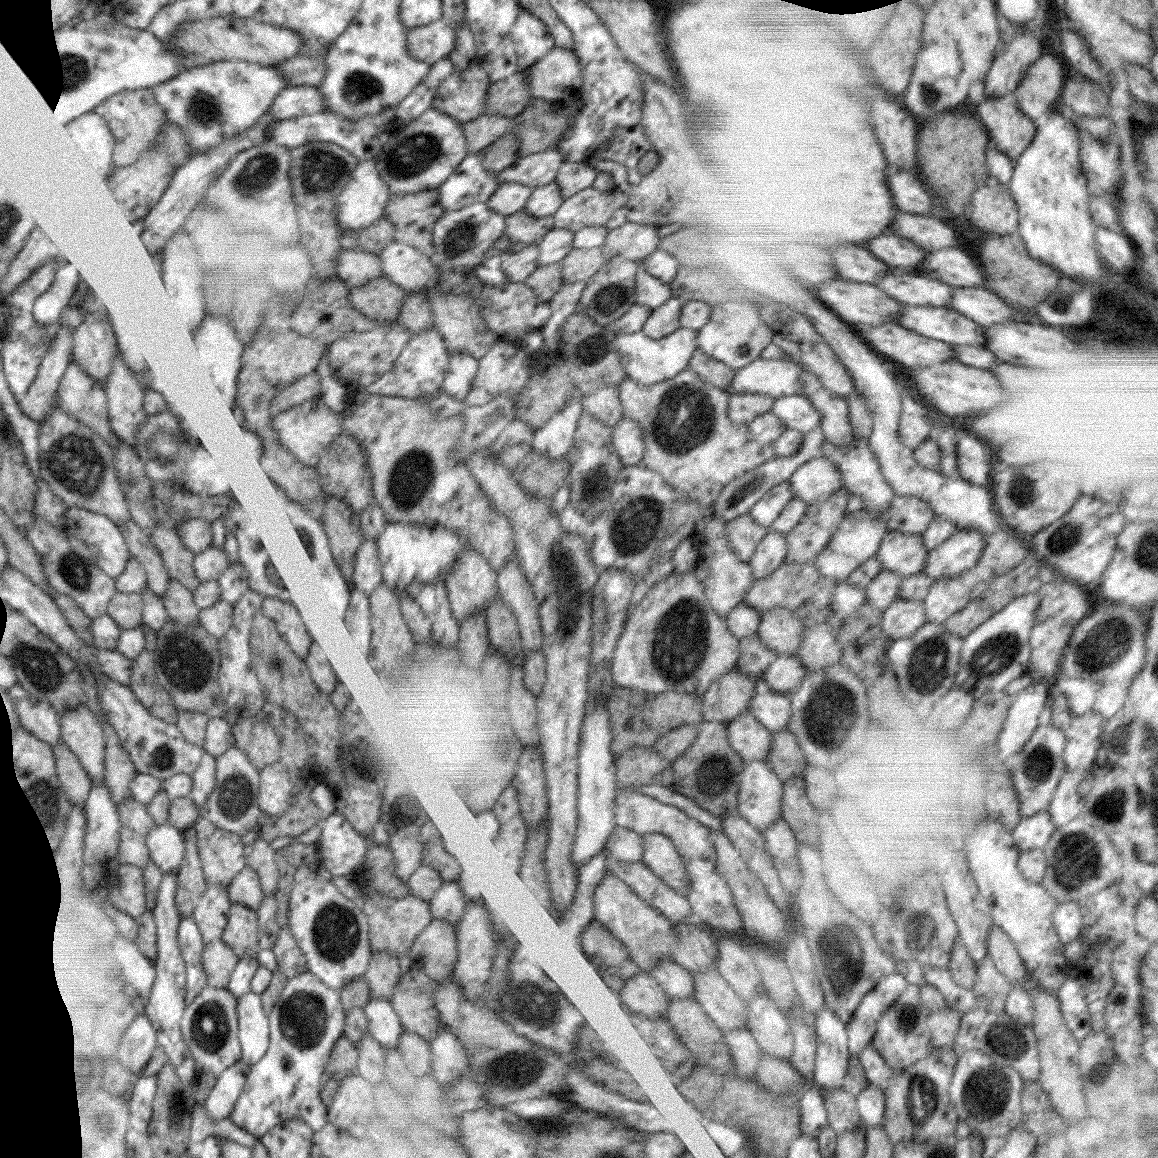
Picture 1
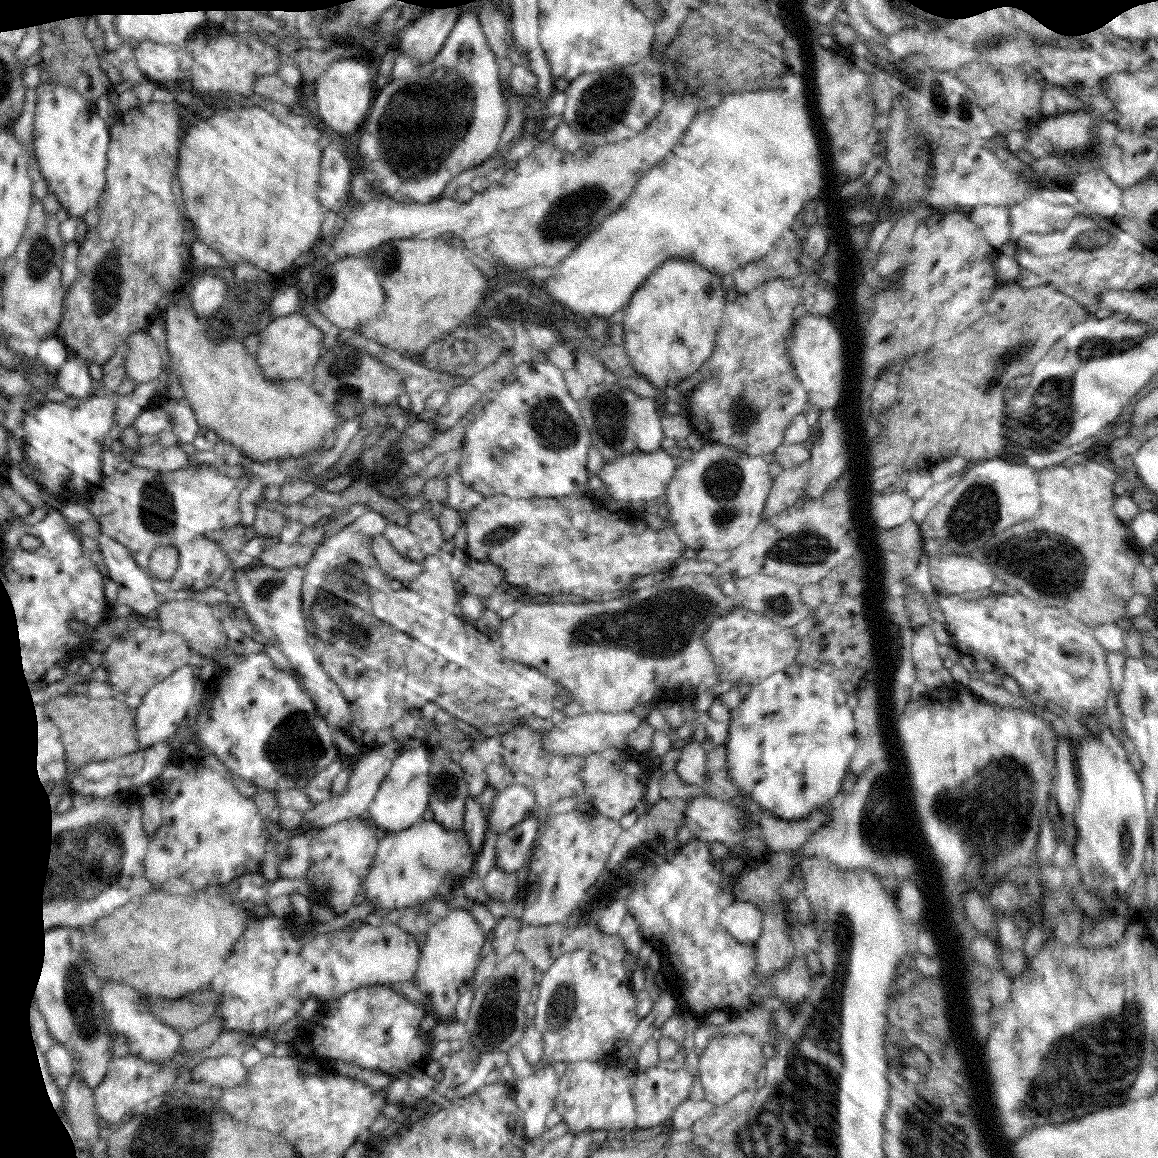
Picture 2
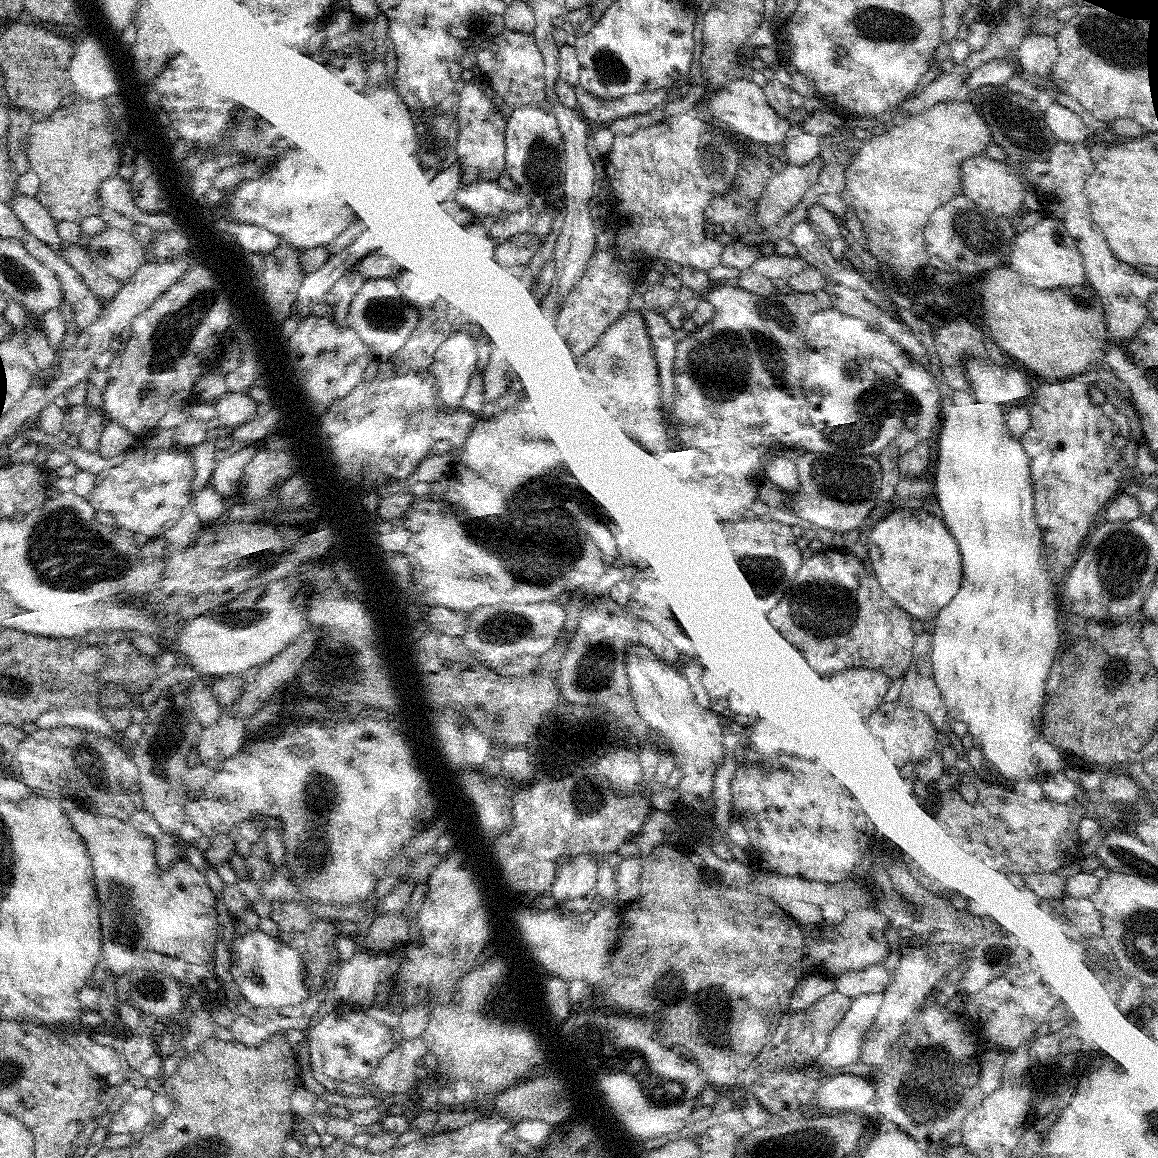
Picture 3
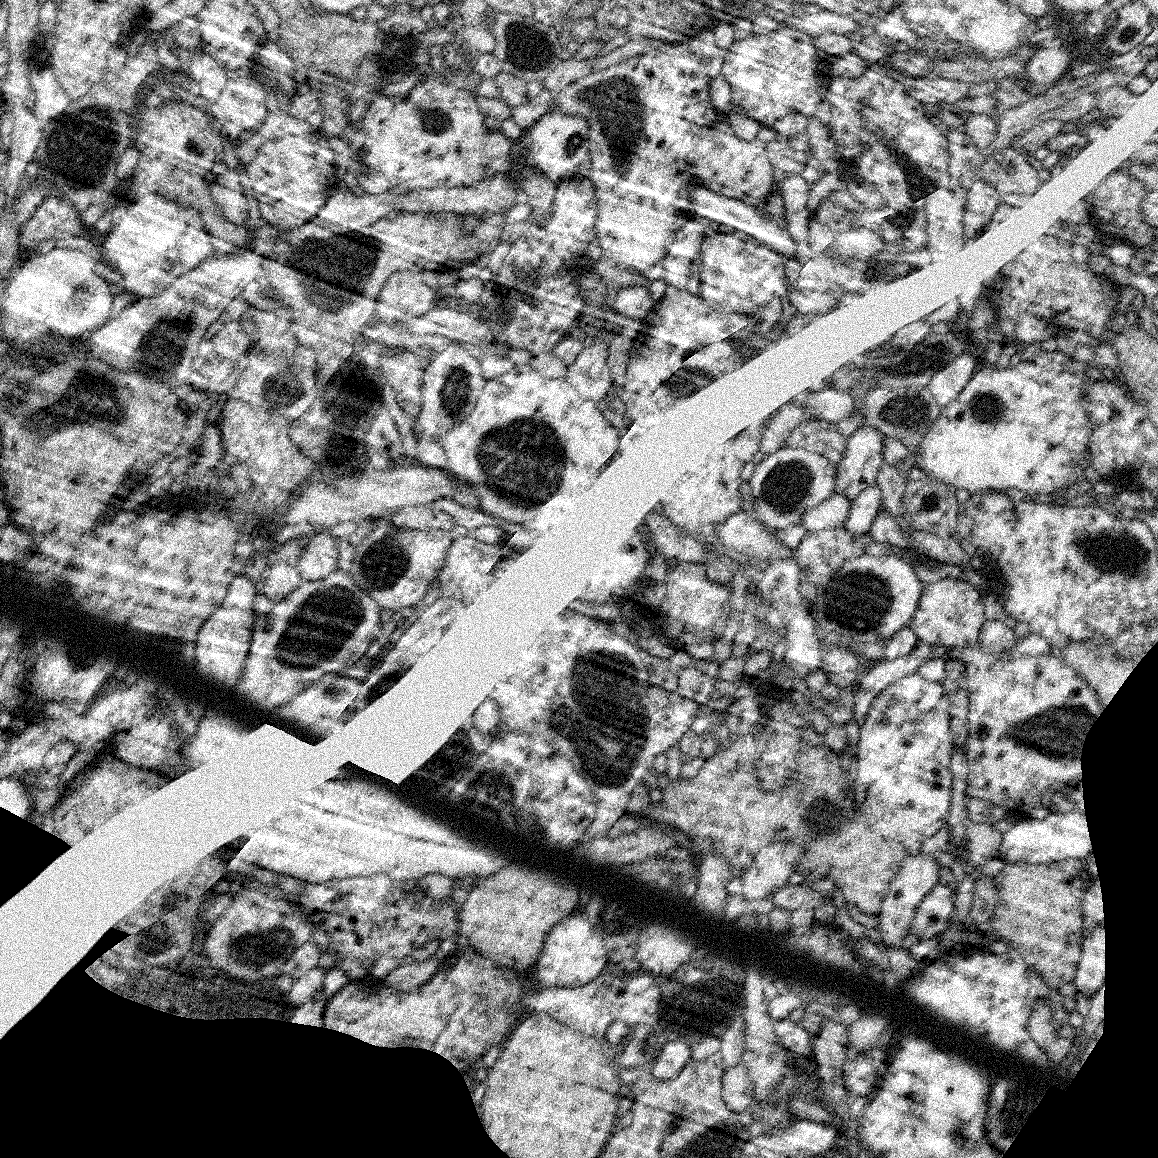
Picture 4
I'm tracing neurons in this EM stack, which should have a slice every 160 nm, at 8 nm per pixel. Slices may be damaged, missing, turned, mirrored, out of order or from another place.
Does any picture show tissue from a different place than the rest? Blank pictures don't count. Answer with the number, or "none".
1

